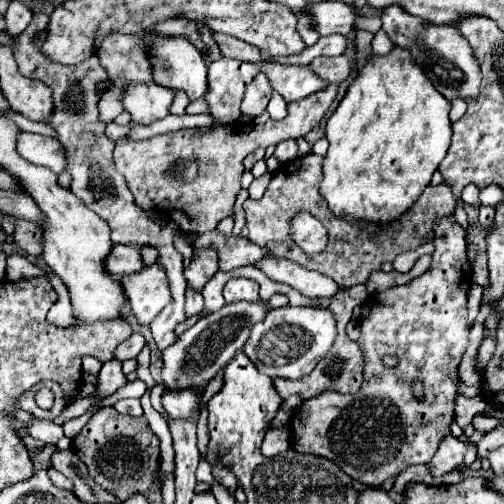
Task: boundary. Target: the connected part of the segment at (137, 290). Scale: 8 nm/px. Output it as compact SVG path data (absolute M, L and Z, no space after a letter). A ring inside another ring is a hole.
M149 265L139 273L121 277L121 287L129 297L133 315L141 325L149 325L171 299L165 271L159 265Z

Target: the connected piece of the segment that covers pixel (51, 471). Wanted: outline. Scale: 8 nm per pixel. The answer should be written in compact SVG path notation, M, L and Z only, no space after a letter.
M50 466L47 469L47 473L51 478L52 482L55 486L61 489L73 490L73 483L70 479L63 476L63 474L59 473L53 466Z

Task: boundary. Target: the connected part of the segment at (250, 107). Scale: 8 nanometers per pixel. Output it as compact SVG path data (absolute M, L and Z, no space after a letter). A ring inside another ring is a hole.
M257 75L255 81L249 83L245 95L243 95L243 101L241 101L241 115L245 117L259 117L269 99L273 95L273 87L265 75Z

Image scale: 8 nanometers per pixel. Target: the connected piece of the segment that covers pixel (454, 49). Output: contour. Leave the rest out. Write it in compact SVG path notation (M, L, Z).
M389 5L387 9L381 11L383 19L383 31L389 35L389 39L403 49L409 49L413 61L423 69L423 73L431 79L435 89L447 99L453 101L457 97L467 99L467 97L477 97L479 85L481 85L481 69L479 63L475 61L473 49L469 43L463 39L463 35L449 27L449 25L433 25L433 23L423 23L417 17L405 13L397 5Z

